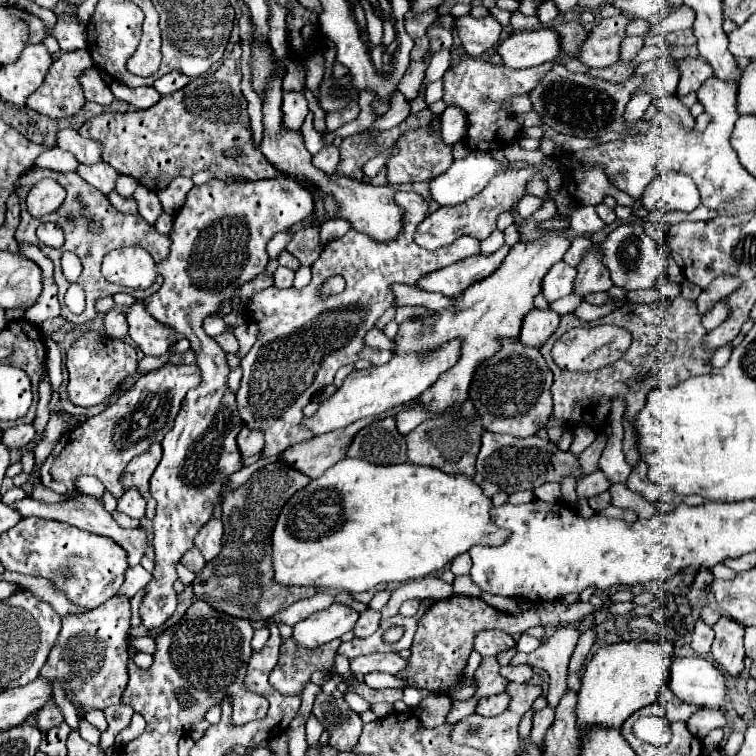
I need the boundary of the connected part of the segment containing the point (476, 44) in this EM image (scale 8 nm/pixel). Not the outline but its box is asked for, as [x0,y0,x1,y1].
[456,15,502,57]

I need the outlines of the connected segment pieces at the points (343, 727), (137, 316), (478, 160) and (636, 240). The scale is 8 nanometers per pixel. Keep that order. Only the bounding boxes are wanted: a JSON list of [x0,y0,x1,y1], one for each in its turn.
[[312,691,362,751],[126,299,172,355],[430,151,526,207],[602,223,666,291]]

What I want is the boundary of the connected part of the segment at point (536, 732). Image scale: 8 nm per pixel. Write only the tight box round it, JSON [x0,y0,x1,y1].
[530,707,554,745]

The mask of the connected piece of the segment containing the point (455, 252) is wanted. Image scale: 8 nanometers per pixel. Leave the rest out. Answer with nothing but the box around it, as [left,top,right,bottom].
[236,191,480,457]

